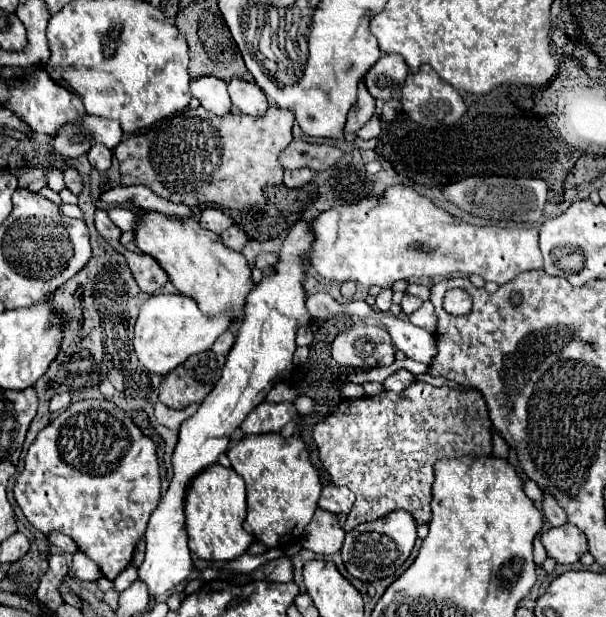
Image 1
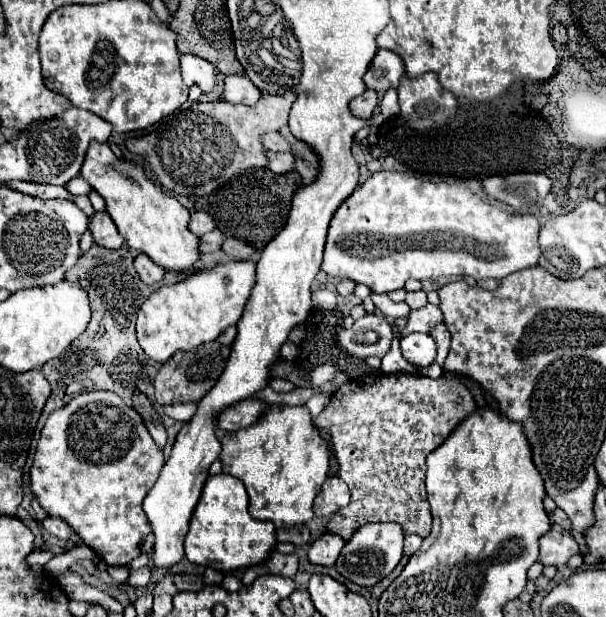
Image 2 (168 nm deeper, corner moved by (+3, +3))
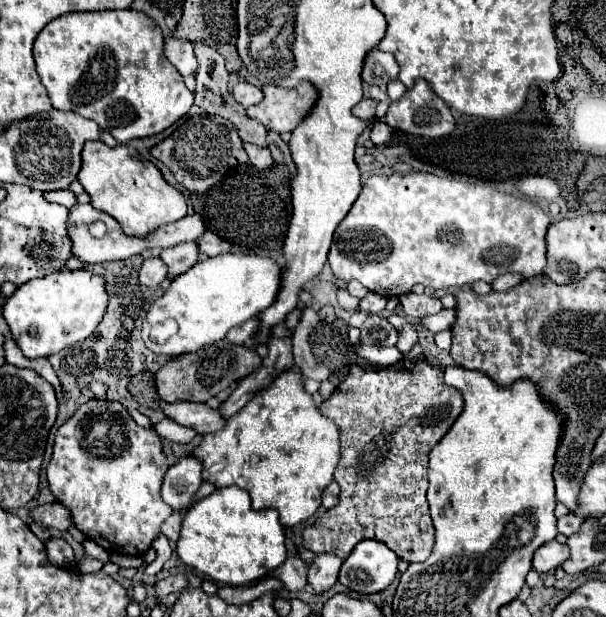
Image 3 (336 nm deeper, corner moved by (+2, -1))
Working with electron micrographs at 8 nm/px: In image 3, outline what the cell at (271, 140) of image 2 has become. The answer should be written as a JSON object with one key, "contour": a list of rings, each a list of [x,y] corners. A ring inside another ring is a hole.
{"contour":[[[194,42],[194,54],[198,58],[198,76],[196,78],[196,90],[194,90],[194,104],[204,108],[208,114],[218,114],[226,120],[230,120],[234,124],[234,128],[238,130],[240,138],[246,142],[252,142],[256,146],[266,146],[266,128],[258,122],[248,118],[246,110],[234,100],[232,92],[228,92],[228,70],[224,68],[224,58],[210,46],[206,46],[204,42]]]}

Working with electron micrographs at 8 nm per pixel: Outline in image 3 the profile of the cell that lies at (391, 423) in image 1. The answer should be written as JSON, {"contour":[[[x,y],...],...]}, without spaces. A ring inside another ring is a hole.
{"contour":[[[402,358],[390,368],[364,370],[352,366],[346,380],[332,392],[328,400],[320,404],[320,412],[340,426],[342,452],[334,470],[334,480],[340,486],[338,504],[324,512],[314,524],[302,530],[302,546],[322,554],[336,554],[342,560],[350,556],[354,546],[362,540],[384,542],[400,560],[424,562],[434,544],[434,526],[428,512],[428,452],[450,430],[464,406],[460,390],[448,386],[442,380],[442,366],[426,362],[406,362]]]}

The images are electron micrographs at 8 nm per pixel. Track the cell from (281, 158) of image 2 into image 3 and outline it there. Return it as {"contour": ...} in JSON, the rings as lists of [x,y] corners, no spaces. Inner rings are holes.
{"contour":[[[244,142],[244,150],[250,158],[250,162],[258,168],[258,170],[266,170],[272,166],[272,156],[270,156],[270,150],[268,148],[262,148],[262,146],[254,146],[254,144],[248,144]]]}

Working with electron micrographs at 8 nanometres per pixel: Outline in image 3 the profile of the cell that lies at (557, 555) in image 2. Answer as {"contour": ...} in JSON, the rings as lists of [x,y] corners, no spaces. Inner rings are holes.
{"contour":[[[556,540],[542,544],[536,552],[534,552],[534,560],[532,560],[532,568],[540,574],[546,574],[554,568],[558,568],[566,558],[570,556],[570,550],[566,544],[560,544]]]}

